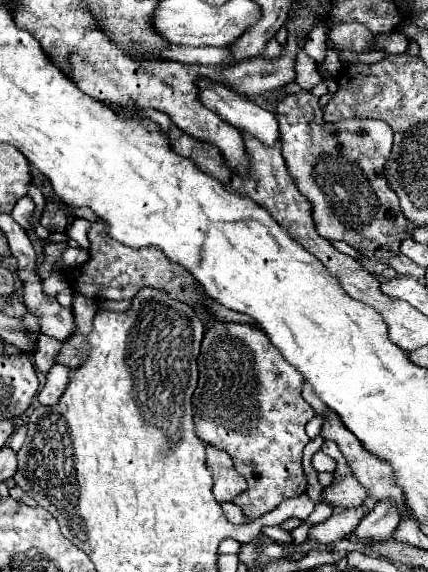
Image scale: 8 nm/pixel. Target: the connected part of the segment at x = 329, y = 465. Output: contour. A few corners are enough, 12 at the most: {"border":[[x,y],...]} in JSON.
{"border":[[323,451],[313,455],[313,469],[335,471],[335,459]]}

